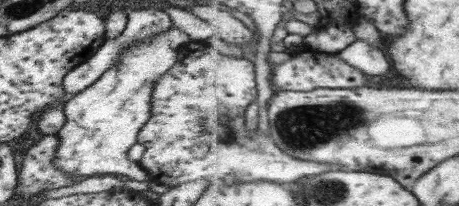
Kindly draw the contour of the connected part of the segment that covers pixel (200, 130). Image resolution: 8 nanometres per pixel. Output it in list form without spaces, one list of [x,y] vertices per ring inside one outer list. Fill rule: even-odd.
[[[191,42],[183,45],[179,48],[176,55],[177,61],[153,84],[151,101],[150,101],[150,116],[145,124],[141,126],[139,133],[136,135],[136,142],[139,145],[143,145],[143,153],[138,162],[139,169],[145,171],[150,177],[150,181],[153,183],[163,183],[167,186],[176,186],[184,184],[189,181],[197,179],[207,180],[207,184],[220,184],[219,179],[223,179],[223,183],[251,183],[251,181],[275,181],[275,183],[295,183],[303,177],[309,177],[309,175],[321,175],[321,173],[327,173],[331,171],[339,171],[343,167],[335,167],[335,165],[329,165],[327,163],[317,163],[316,161],[299,161],[299,159],[293,159],[291,155],[283,153],[283,150],[278,147],[272,135],[259,133],[249,133],[247,127],[245,127],[245,111],[251,103],[255,102],[259,91],[257,91],[257,73],[255,73],[255,65],[253,62],[243,58],[237,59],[237,57],[231,57],[230,55],[223,55],[223,53],[209,53],[206,47],[203,47],[202,43]]]

